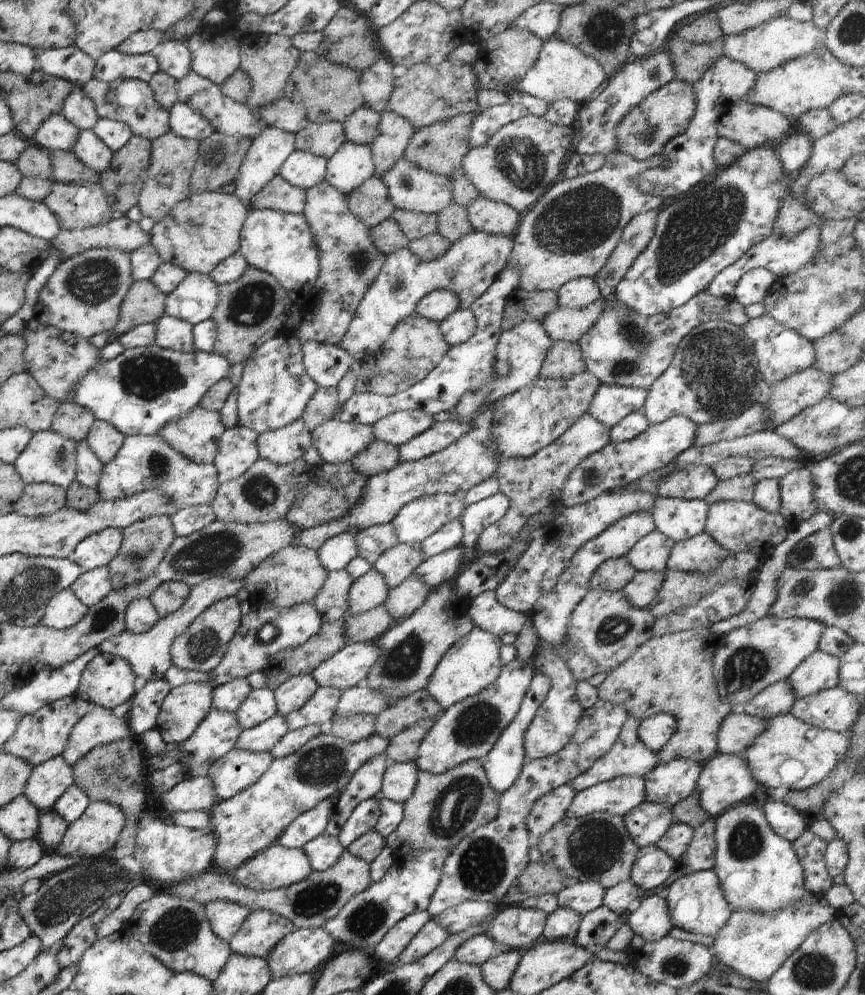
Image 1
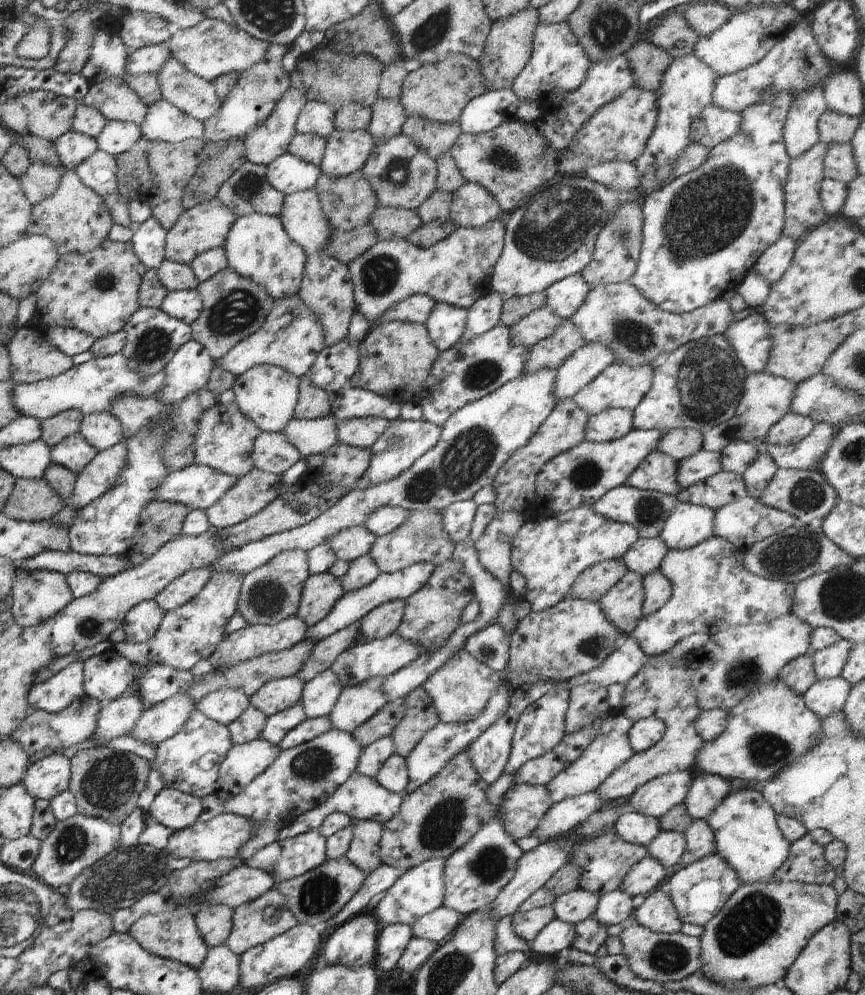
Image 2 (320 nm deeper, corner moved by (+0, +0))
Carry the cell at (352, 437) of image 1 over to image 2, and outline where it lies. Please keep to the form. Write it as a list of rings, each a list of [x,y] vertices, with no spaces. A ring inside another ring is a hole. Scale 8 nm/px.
[[[333,416],[306,420],[292,418],[281,433],[304,458],[326,452],[338,443]]]

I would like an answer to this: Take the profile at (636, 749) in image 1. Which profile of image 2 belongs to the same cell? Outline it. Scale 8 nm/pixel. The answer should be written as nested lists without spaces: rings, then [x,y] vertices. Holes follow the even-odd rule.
[[[621,712],[608,713],[608,716],[600,723],[599,731],[596,733],[594,740],[582,751],[580,758],[577,758],[568,768],[559,772],[546,785],[551,801],[560,802],[578,795],[583,795],[595,791],[600,784],[624,764],[635,752],[632,750],[628,740],[630,727],[635,723],[630,717],[623,715]]]

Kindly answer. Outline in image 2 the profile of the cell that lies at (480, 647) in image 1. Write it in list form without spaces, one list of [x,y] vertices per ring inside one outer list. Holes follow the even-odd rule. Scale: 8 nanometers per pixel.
[[[463,648],[454,658],[444,663],[422,686],[434,703],[439,720],[443,723],[464,724],[483,712],[489,698],[502,684],[498,672],[480,662]]]

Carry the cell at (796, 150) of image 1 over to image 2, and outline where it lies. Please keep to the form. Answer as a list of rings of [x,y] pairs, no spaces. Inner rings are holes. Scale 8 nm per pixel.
[[[822,86],[810,87],[793,98],[783,126],[783,143],[792,159],[820,142],[817,122],[828,109]]]

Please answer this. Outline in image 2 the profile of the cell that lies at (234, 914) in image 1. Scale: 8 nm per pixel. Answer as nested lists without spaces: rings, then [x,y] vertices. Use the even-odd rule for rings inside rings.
[[[214,904],[200,909],[195,923],[209,948],[224,945],[232,930],[233,908]]]

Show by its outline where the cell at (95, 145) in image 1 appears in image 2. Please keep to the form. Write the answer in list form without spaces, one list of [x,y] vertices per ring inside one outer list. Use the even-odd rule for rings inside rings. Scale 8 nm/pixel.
[[[96,151],[75,168],[75,173],[105,202],[112,220],[117,225],[134,229],[126,203],[117,187],[117,164],[115,157],[107,152]]]

